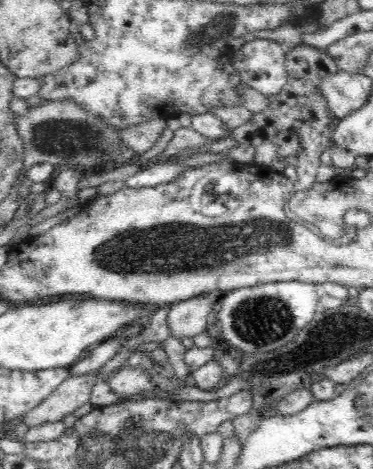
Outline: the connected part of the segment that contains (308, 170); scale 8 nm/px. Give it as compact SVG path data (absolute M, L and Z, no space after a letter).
M305 44L286 49L285 67L288 82L283 91L279 95L269 97L270 104L265 111L253 113L250 122L245 122L239 128L235 128L229 136L239 141L241 145L249 144L255 147L263 142L277 145L276 156L285 159L287 164L292 164L296 168L298 179L293 190L305 191L316 183L317 170L321 164L319 156L333 145L331 135L336 122L333 114L328 110L327 100L317 89L317 84L325 76L335 75L338 67L325 50Z

